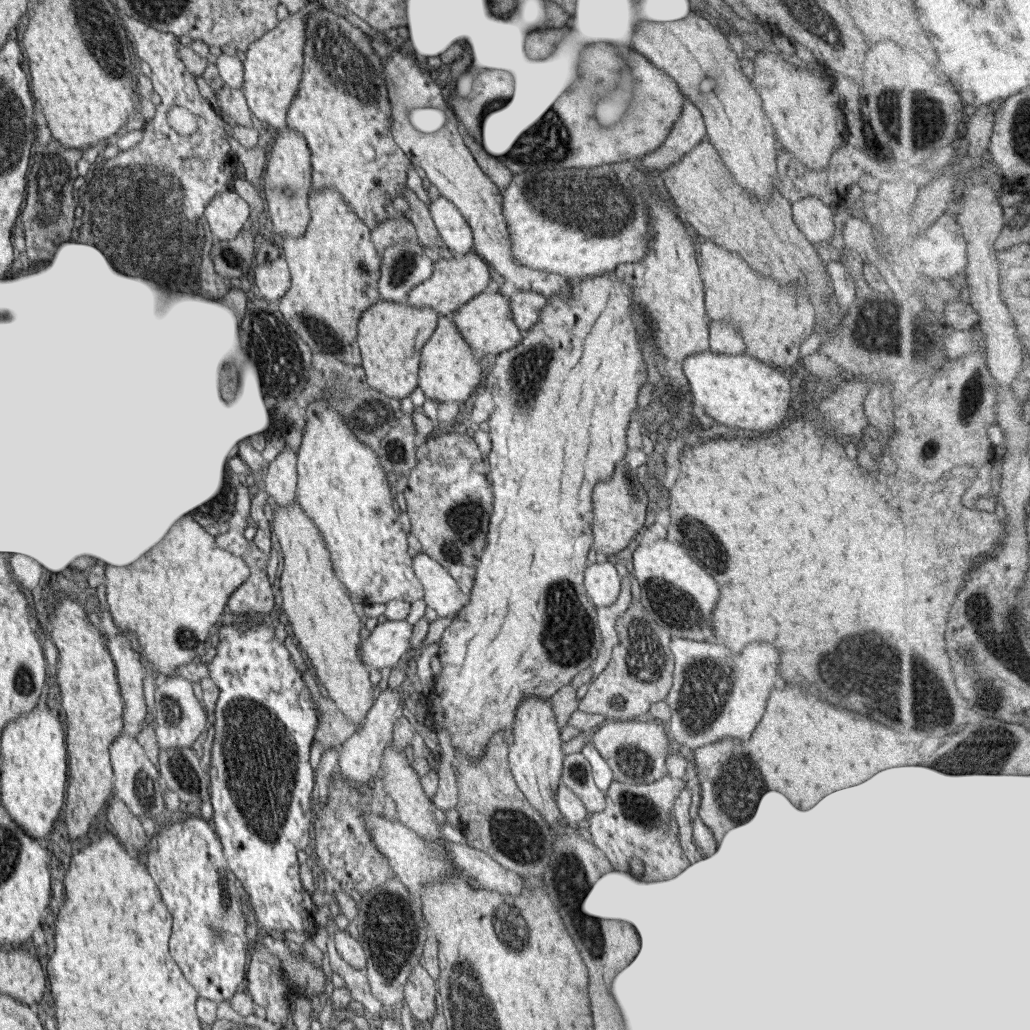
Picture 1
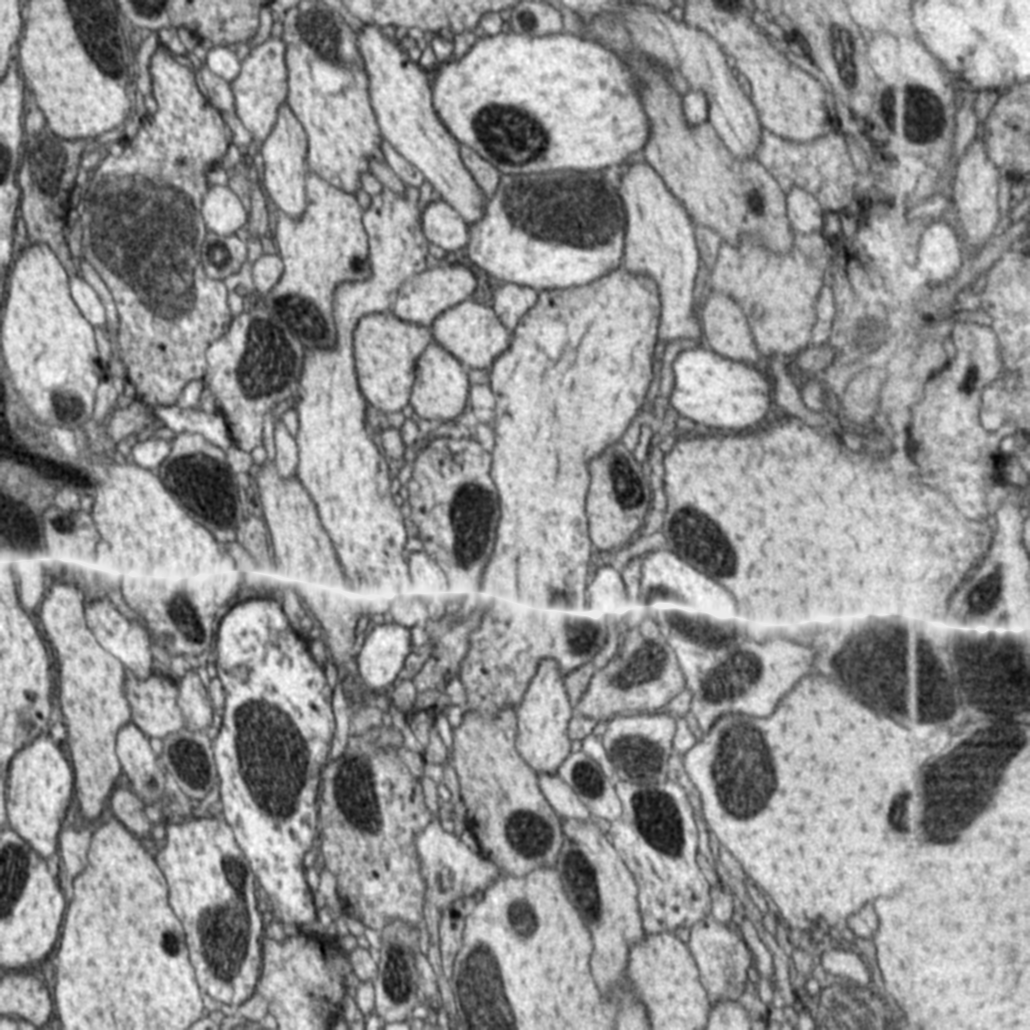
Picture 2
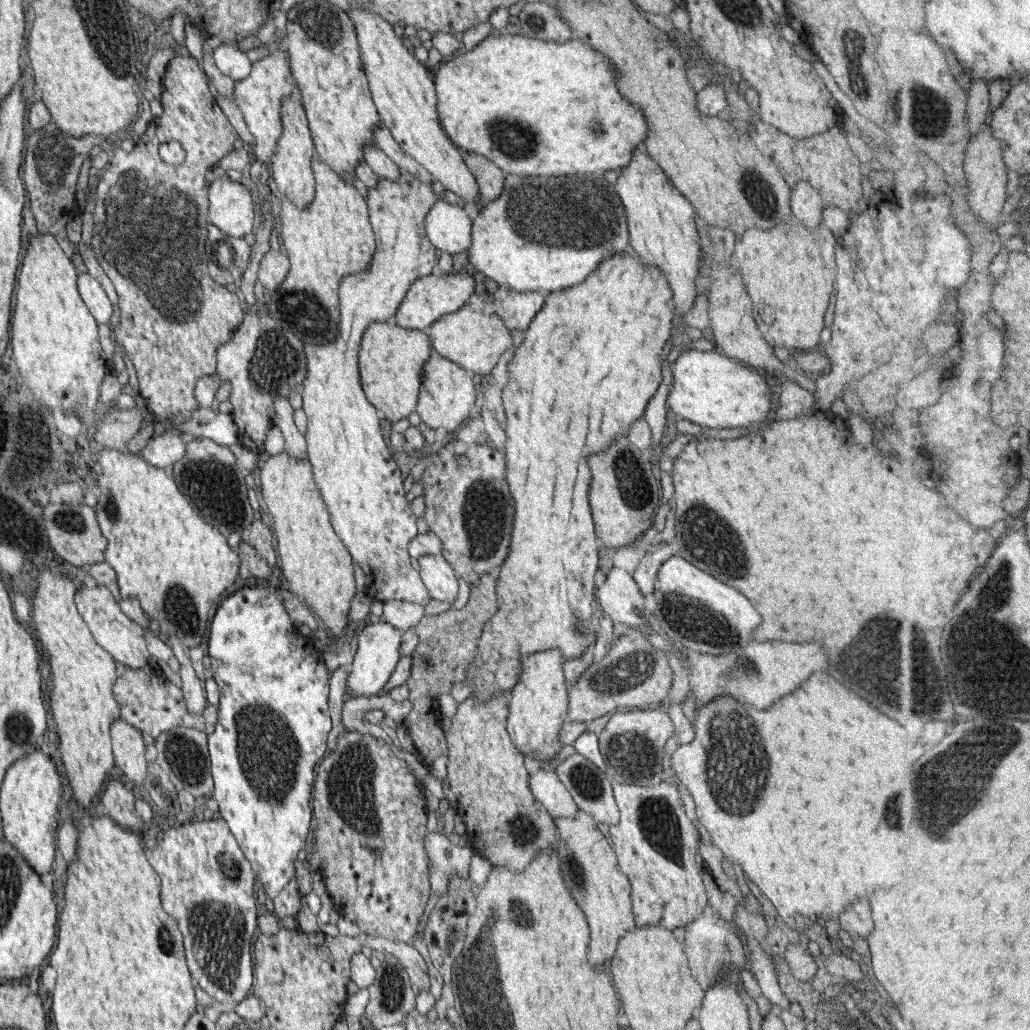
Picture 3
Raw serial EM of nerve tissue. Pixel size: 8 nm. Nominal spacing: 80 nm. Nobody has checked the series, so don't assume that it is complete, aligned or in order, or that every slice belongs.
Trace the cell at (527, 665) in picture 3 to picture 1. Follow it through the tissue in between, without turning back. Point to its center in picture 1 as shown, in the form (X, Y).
(536, 760)

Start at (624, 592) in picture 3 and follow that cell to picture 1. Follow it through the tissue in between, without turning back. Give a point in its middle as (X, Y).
(602, 581)

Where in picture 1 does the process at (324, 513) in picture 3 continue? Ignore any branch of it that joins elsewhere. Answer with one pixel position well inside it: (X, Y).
(317, 609)

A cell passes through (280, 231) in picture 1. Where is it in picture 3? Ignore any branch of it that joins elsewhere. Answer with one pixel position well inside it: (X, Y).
(293, 157)

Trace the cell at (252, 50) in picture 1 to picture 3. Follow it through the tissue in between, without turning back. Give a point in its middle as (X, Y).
(259, 96)

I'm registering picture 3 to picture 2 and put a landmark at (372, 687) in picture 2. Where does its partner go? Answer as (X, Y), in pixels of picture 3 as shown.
(366, 687)

